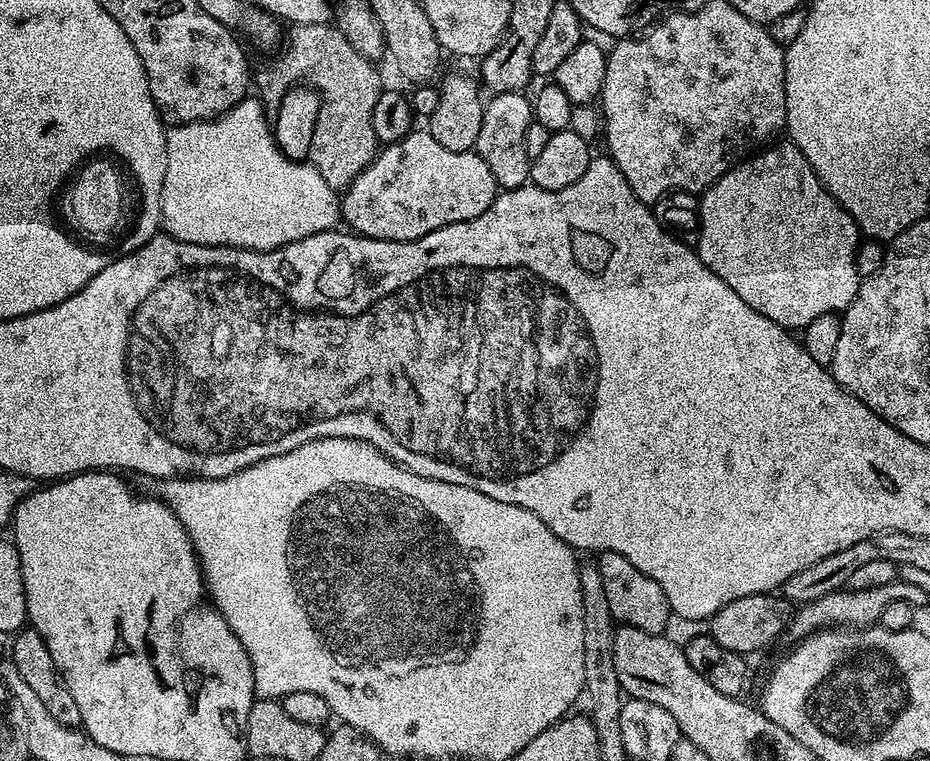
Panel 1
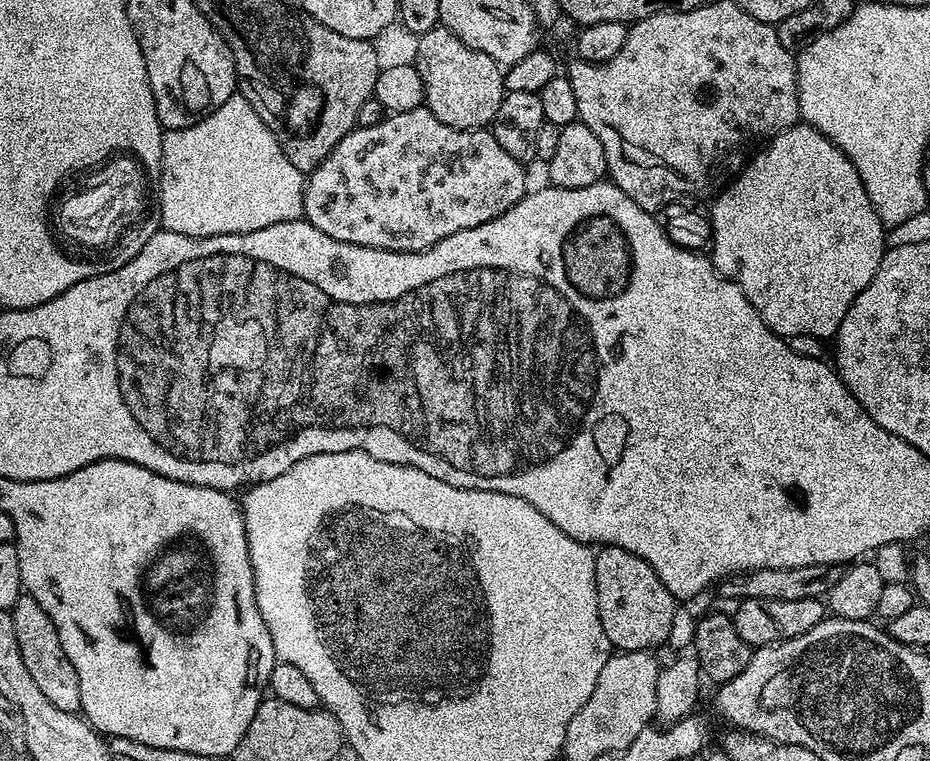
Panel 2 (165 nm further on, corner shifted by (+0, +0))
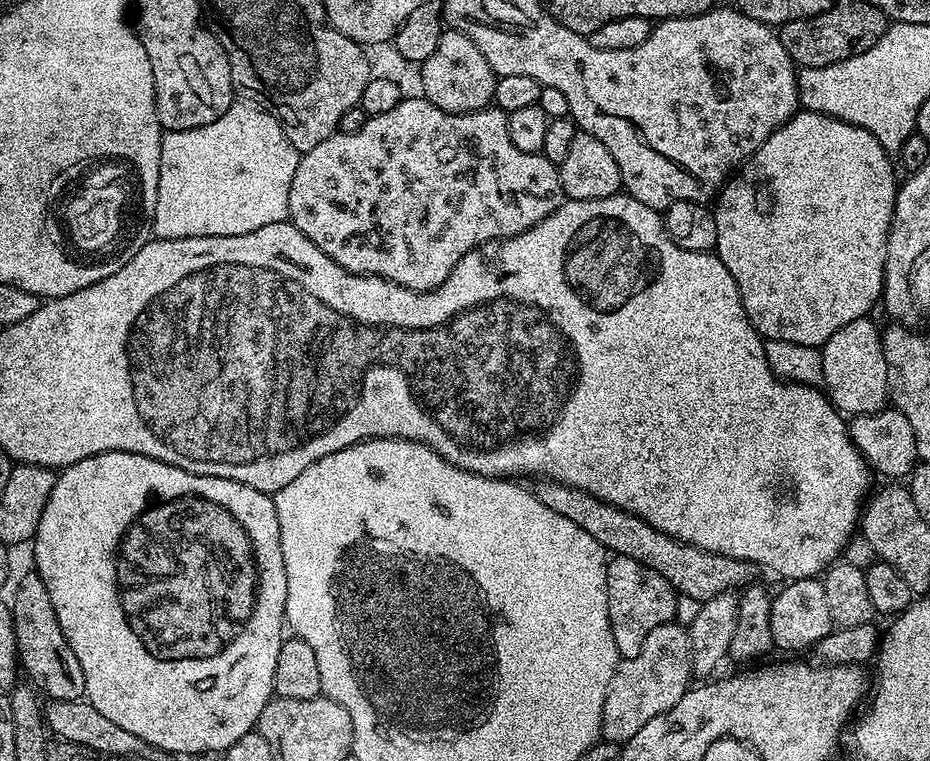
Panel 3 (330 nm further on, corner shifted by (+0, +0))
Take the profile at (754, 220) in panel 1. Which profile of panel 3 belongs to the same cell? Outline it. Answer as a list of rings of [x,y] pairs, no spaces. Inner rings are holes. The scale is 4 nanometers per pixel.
[[[800,110],[797,111],[795,116],[791,116],[781,128],[776,128],[774,130],[774,134],[770,134],[770,138],[766,138],[766,142],[762,142],[762,146],[757,150],[757,152],[755,152],[753,156],[748,157],[739,171],[737,171],[735,175],[725,183],[724,187],[720,189],[718,199],[714,204],[714,215],[716,218],[716,225],[718,226],[718,238],[716,239],[714,255],[716,255],[722,262],[722,266],[726,266],[726,270],[730,270],[730,274],[734,278],[734,282],[740,291],[742,306],[746,310],[748,321],[756,327],[756,333],[759,334],[761,338],[764,340],[781,340],[782,342],[798,342],[798,346],[802,346],[803,348],[820,348],[836,330],[841,329],[842,326],[848,322],[853,322],[854,319],[862,318],[864,316],[867,317],[869,313],[872,312],[870,310],[875,306],[875,304],[877,307],[878,301],[881,299],[884,290],[886,242],[888,241],[888,231],[892,225],[892,211],[896,205],[896,189],[898,187],[898,179],[896,180],[895,174],[892,173],[892,164],[888,160],[891,160],[890,154],[880,145],[878,138],[874,138],[874,134],[870,134],[870,130],[866,130],[862,126],[854,126],[850,122],[842,122],[833,116]]]

